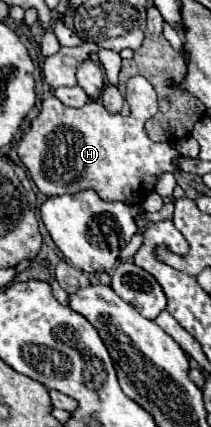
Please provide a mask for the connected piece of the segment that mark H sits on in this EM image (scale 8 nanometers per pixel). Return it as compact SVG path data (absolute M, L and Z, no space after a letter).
M48 96L42 102L40 114L30 124L30 130L18 144L18 156L44 196L74 194L82 188L94 188L104 200L126 200L134 204L142 202L154 190L158 174L176 170L174 156L178 156L178 150L174 144L152 142L146 134L142 120L136 120L132 114L110 114L100 100L90 100L82 108L70 108L64 106L56 96Z

